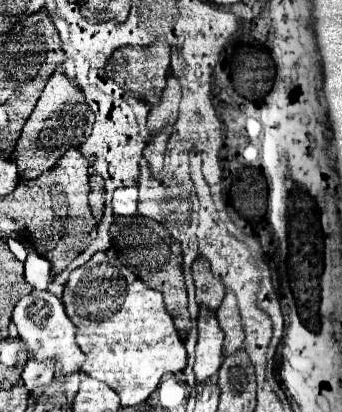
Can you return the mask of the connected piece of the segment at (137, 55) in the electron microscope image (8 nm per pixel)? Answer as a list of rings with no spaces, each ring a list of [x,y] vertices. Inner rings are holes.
[[[155,41],[147,47],[133,47],[133,45],[119,47],[109,59],[107,73],[131,97],[145,101],[149,107],[155,107],[161,99],[161,93],[163,93],[165,81],[167,81],[167,73],[169,73],[169,45],[163,41]]]

